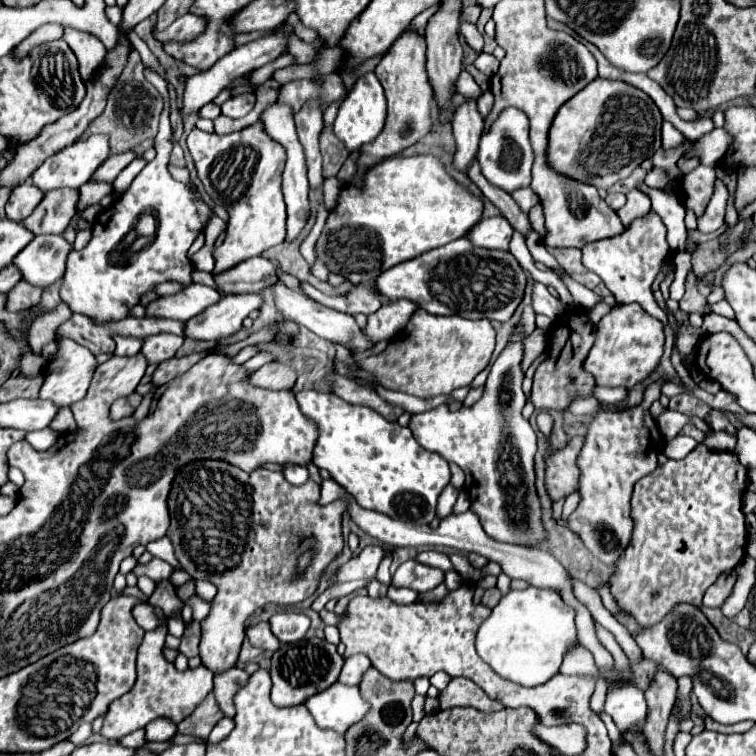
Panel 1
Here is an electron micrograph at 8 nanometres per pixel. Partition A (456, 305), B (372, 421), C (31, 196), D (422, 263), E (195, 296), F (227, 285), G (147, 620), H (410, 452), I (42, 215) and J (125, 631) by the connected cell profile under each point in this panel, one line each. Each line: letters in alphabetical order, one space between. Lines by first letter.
A D
B H
C
E
F
G
I
J

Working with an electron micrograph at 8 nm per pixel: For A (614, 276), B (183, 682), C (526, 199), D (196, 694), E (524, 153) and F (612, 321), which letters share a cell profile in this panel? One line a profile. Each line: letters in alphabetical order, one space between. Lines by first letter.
A
B D
C
E
F

